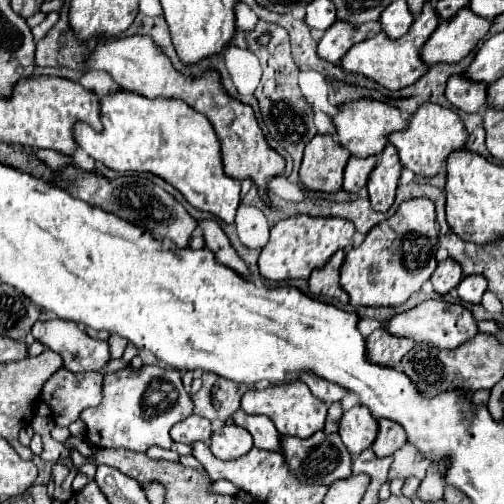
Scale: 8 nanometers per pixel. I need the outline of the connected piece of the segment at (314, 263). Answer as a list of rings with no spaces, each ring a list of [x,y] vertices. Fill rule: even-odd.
[[[298,214],[286,220],[280,220],[270,230],[270,240],[262,248],[258,266],[260,274],[268,280],[286,280],[286,278],[308,278],[314,268],[326,264],[326,260],[336,250],[352,248],[354,224],[346,218],[314,218],[308,214]]]

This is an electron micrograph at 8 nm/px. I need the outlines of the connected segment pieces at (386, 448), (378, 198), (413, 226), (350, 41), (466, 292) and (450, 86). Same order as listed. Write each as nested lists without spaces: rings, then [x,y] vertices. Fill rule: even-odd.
[[[380,418],[378,420],[378,436],[372,444],[376,456],[392,456],[400,446],[406,444],[406,432],[400,424]]]
[[[386,144],[386,148],[378,156],[376,168],[368,178],[368,194],[374,210],[386,212],[392,206],[400,170],[402,170],[402,164],[398,160],[396,148],[392,144]]]
[[[428,198],[404,200],[396,214],[366,234],[358,248],[352,248],[340,266],[340,284],[350,294],[352,306],[400,306],[436,270],[436,214]]]
[[[336,20],[326,34],[322,36],[320,44],[318,44],[318,56],[338,64],[340,58],[360,40],[368,40],[372,36],[376,36],[382,30],[380,22],[370,22],[370,24],[362,24],[362,26],[354,26],[350,22],[344,20]]]
[[[470,274],[464,276],[462,282],[458,284],[458,296],[466,302],[474,302],[478,304],[482,294],[486,290],[486,278],[482,278],[482,274]]]
[[[454,74],[446,82],[446,98],[464,112],[480,112],[486,106],[486,82],[472,82],[464,74]]]

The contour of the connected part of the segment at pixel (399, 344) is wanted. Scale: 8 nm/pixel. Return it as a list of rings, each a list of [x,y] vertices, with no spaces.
[[[384,326],[374,330],[366,338],[366,348],[370,354],[372,362],[378,362],[382,366],[398,366],[402,356],[412,350],[414,340],[404,338],[404,336],[394,336],[390,334]]]

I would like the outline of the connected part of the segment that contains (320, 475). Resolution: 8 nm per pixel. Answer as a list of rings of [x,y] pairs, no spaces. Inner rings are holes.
[[[316,432],[310,438],[296,438],[296,436],[280,436],[280,454],[288,464],[290,472],[304,484],[324,484],[330,486],[338,478],[346,478],[352,474],[352,456],[348,454],[346,446],[338,434],[324,434]]]

